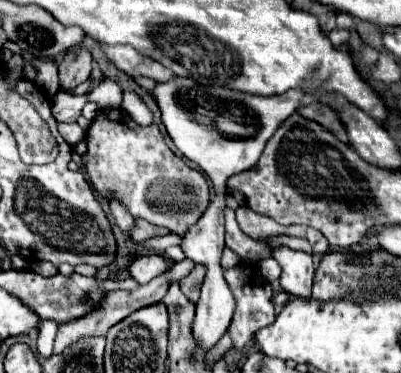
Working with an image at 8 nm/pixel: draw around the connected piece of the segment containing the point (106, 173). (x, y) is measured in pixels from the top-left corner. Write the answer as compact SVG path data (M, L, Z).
M122 109L100 111L86 131L86 141L88 151L80 157L80 163L94 189L106 199L116 197L136 219L140 217L184 235L206 211L210 203L206 177L170 151L156 123L140 127Z

